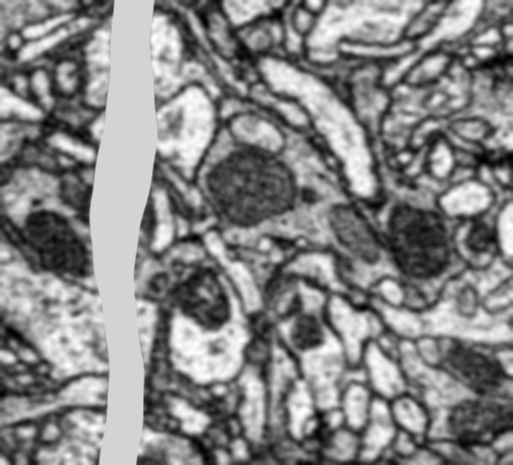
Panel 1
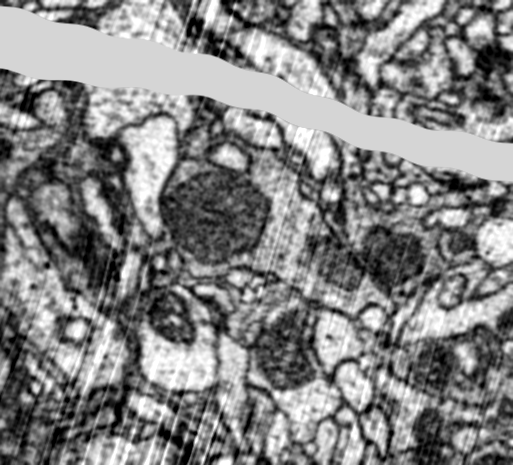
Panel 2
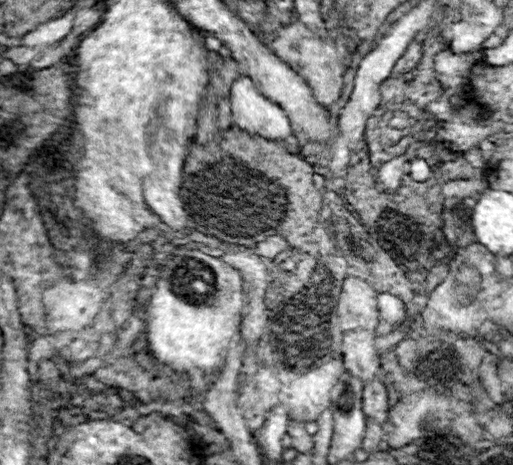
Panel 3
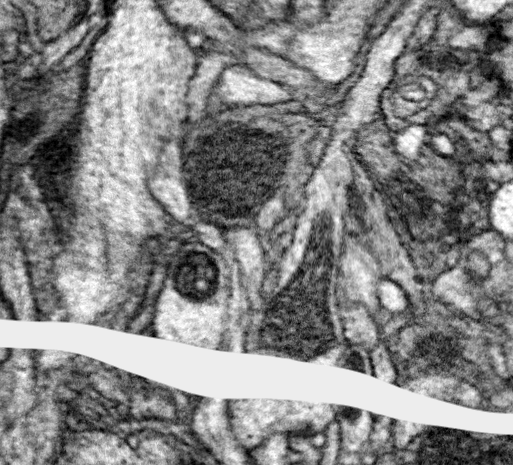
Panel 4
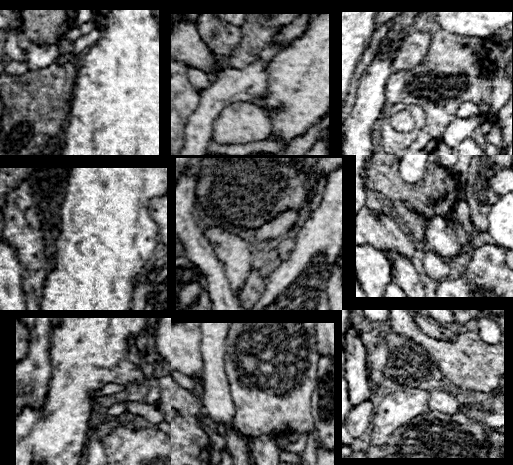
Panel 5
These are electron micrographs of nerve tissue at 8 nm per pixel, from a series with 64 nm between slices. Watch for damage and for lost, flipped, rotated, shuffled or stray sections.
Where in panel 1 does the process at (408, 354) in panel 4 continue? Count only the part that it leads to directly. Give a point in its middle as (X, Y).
(429, 348)

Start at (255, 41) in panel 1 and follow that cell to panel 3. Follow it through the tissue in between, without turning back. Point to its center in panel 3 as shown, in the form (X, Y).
(251, 13)

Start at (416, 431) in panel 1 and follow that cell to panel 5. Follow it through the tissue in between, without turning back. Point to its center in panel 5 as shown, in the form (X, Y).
(360, 387)

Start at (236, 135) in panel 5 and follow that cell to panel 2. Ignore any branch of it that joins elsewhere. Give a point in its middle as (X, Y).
(236, 121)

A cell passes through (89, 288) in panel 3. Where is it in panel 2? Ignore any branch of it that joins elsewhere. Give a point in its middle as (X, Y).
(78, 331)

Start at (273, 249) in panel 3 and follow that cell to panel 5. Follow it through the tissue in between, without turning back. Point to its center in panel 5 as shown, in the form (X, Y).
(275, 228)

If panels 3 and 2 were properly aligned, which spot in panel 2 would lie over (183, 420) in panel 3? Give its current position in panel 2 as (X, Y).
(177, 428)

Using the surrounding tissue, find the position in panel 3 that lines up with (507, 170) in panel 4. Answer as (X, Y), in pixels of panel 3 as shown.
(482, 186)

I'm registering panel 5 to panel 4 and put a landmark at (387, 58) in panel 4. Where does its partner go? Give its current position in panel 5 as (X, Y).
(376, 85)

